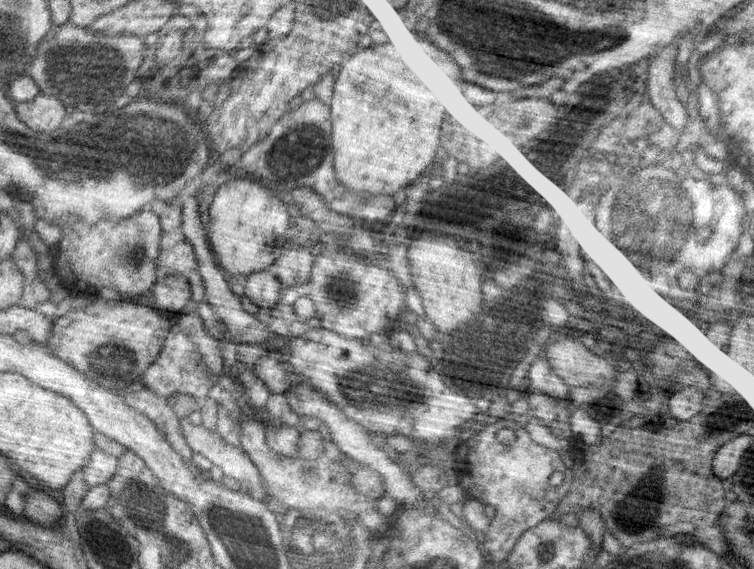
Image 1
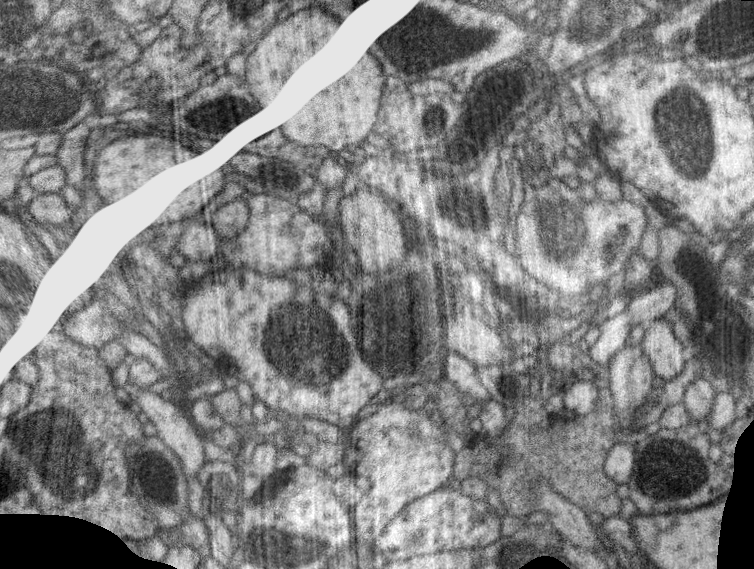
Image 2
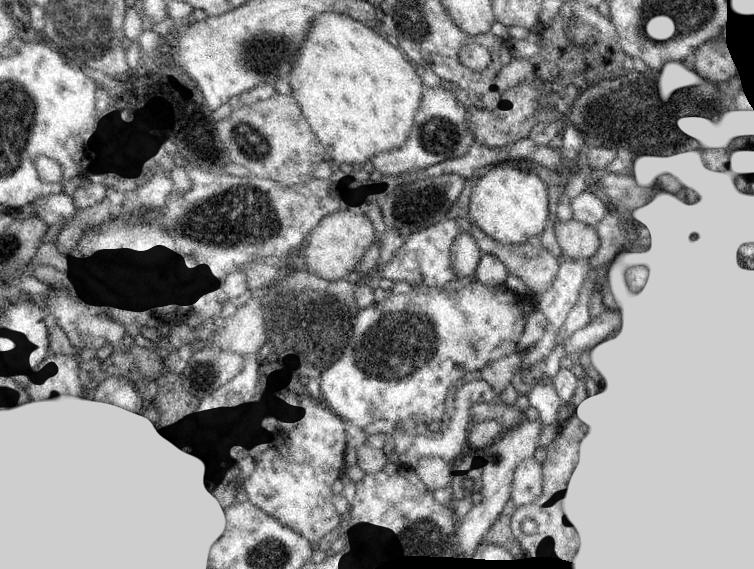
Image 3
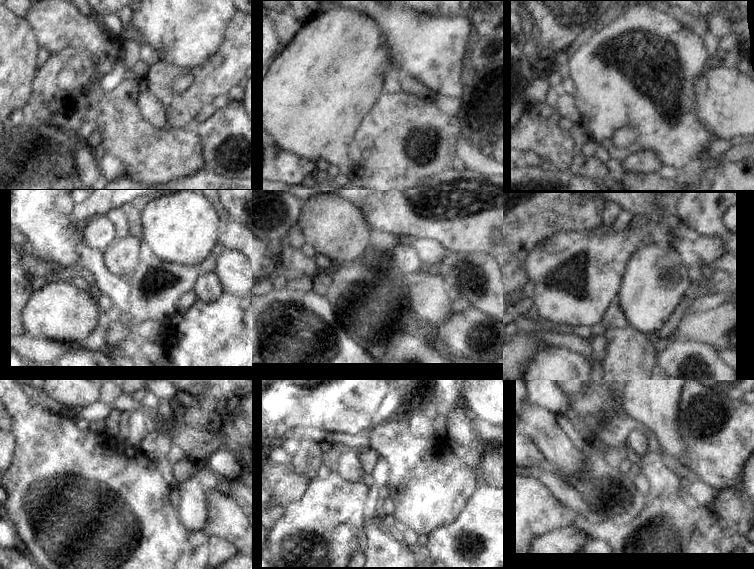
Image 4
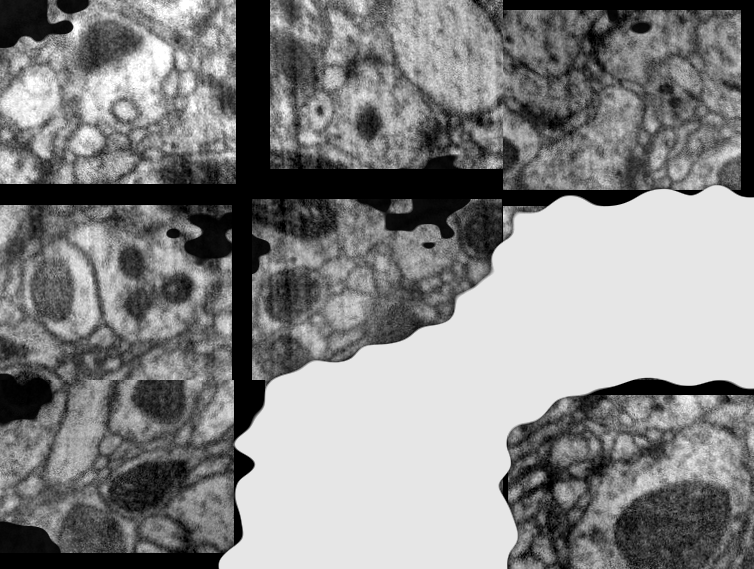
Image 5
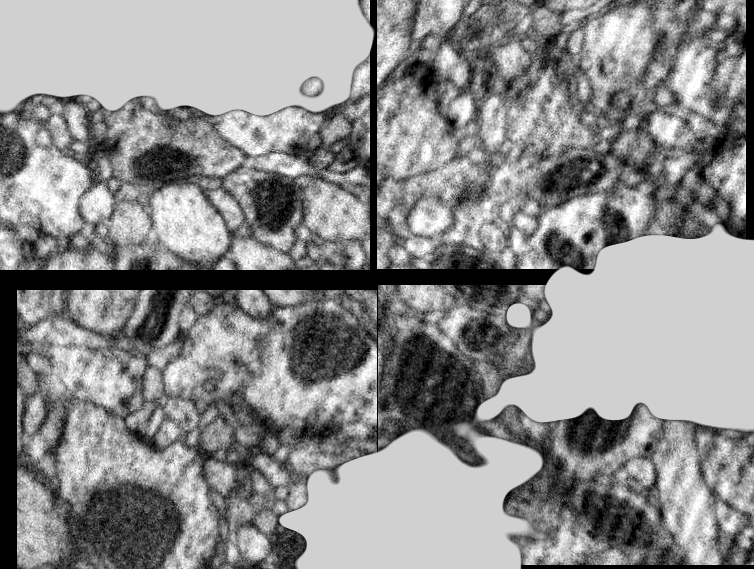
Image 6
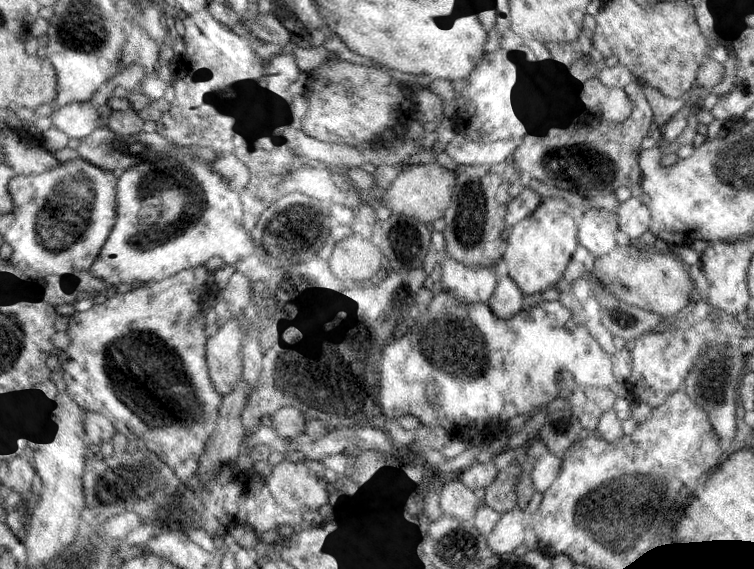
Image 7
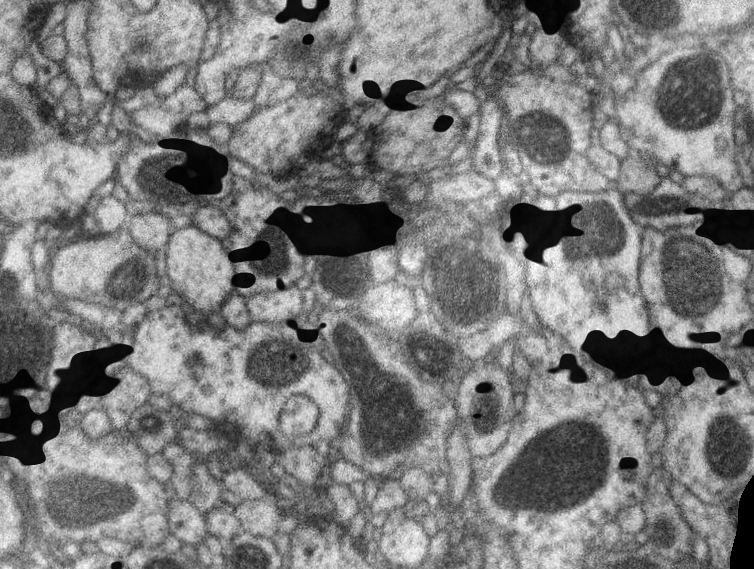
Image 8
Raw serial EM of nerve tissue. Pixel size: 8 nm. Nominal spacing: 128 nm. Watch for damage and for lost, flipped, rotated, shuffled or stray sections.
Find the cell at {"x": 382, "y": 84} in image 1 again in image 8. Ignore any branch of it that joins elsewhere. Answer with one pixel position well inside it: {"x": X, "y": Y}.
{"x": 419, "y": 24}

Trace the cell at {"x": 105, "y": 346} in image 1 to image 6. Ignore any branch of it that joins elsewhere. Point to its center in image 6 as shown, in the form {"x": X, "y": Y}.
{"x": 101, "y": 302}

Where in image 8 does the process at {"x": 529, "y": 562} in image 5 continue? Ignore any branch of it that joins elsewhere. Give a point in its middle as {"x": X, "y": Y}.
{"x": 187, "y": 524}

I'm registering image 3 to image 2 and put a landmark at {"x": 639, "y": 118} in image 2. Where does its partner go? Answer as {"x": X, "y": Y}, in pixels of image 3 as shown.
{"x": 46, "y": 120}

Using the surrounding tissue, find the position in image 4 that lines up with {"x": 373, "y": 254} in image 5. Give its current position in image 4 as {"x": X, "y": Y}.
{"x": 382, "y": 232}

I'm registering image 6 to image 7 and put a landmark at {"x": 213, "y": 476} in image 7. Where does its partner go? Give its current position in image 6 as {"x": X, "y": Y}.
{"x": 540, "y": 511}

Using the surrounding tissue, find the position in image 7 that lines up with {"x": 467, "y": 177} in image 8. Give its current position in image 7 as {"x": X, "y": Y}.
{"x": 303, "y": 143}

